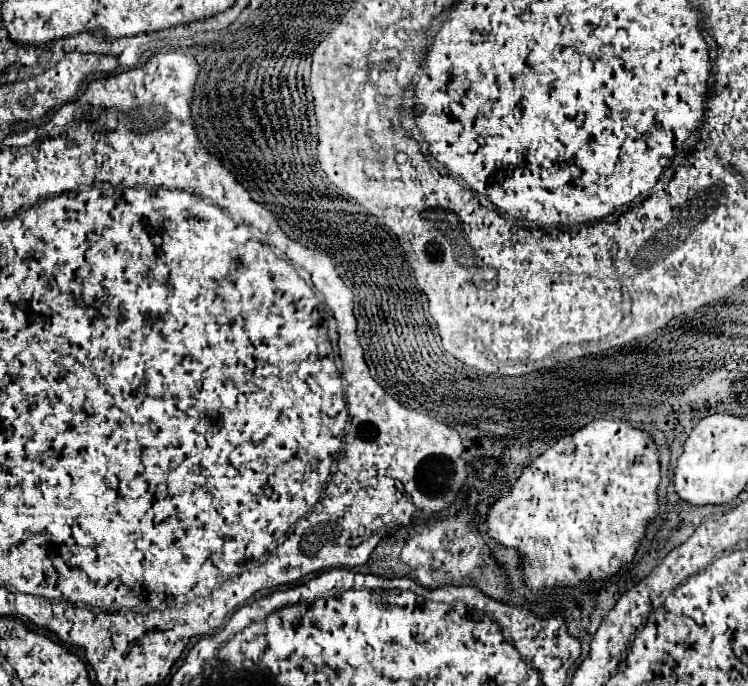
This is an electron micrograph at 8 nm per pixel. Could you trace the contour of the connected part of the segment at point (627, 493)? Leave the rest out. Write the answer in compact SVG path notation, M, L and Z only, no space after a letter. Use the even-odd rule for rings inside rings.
M598 419L560 439L524 469L510 495L492 505L488 513L488 533L498 543L520 551L524 563L528 563L524 581L533 590L606 579L632 563L646 523L656 517L658 481L658 449L648 435L620 421Z

